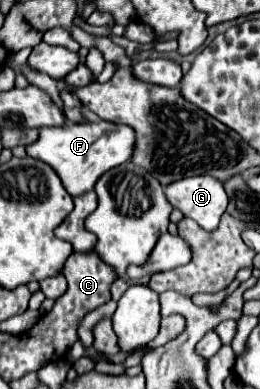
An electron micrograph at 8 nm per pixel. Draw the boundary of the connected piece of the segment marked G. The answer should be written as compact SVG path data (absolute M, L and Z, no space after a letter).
M196 175L174 181L164 187L164 193L172 207L180 209L184 217L198 221L198 225L202 225L206 231L218 227L220 217L228 207L224 185L210 175Z

